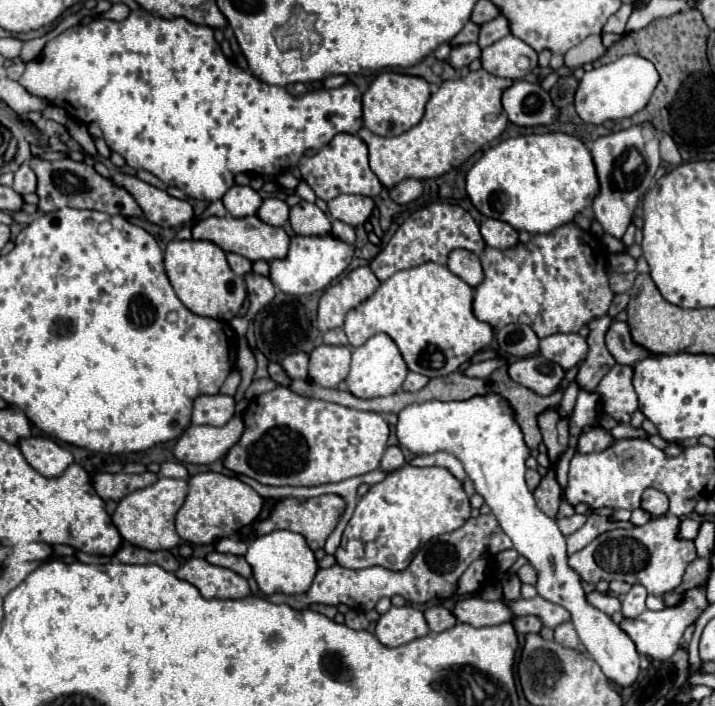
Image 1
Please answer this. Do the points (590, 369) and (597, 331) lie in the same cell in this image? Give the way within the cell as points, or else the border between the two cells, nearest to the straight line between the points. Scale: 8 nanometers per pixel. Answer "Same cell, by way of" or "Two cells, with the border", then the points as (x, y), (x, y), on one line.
Same cell, by way of (592, 370)

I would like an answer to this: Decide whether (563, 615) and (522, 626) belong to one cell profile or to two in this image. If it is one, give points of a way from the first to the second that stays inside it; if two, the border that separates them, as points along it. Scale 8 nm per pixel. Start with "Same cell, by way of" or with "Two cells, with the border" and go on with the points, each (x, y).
Two cells, with the border (515, 617), (528, 615), (536, 616), (538, 617), (538, 619), (540, 619), (540, 621), (542, 621), (544, 630)

